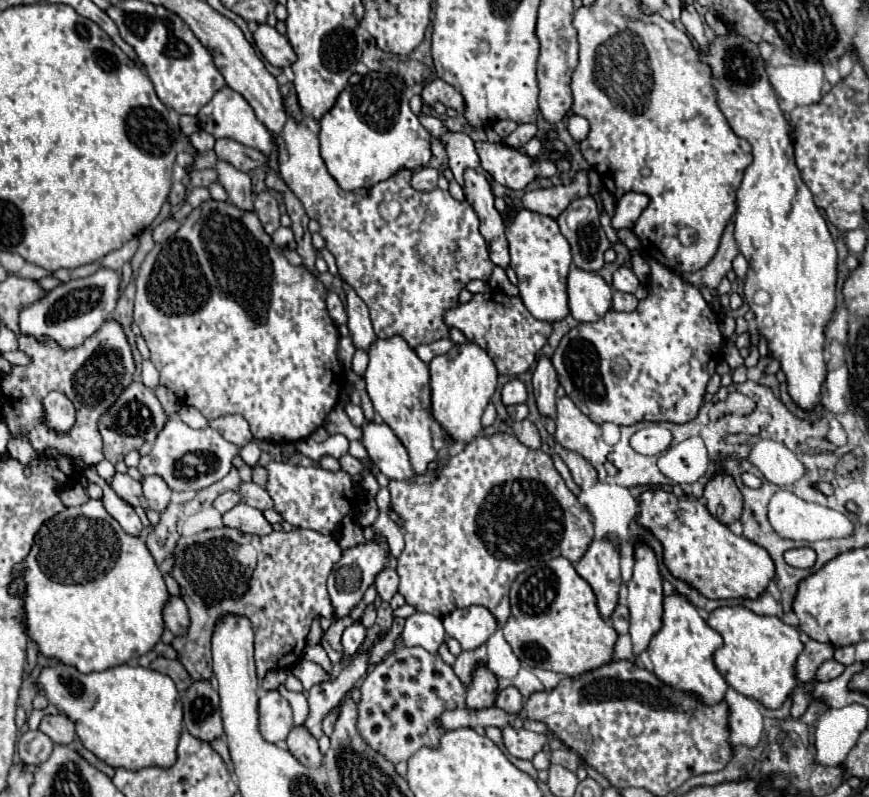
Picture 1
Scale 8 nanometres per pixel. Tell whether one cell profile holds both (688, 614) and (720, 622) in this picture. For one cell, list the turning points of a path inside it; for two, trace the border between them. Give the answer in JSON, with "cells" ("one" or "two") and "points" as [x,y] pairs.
{"cells":"two","points":[[706,618],[707,624],[723,638],[724,644],[720,650],[715,652],[714,661],[717,670],[725,678],[728,685]]}

